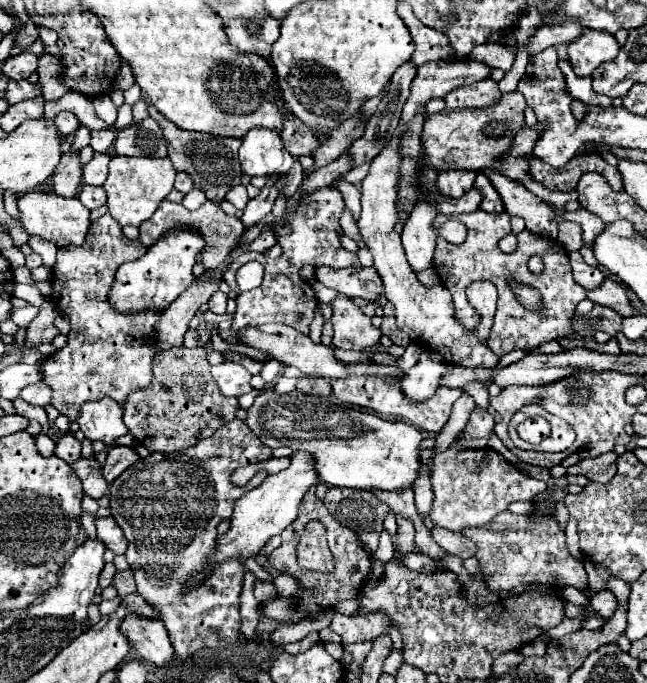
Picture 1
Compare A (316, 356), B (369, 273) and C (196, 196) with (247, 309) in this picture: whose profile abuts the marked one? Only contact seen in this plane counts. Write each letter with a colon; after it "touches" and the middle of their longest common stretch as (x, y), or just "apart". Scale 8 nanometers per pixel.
A: touches (271, 322)
B: touches (333, 266)
C: apart

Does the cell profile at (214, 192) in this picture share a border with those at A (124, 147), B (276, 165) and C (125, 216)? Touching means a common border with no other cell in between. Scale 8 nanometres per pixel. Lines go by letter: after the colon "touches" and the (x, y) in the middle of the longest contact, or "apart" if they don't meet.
A: touches (162, 132)
B: touches (238, 159)
C: touches (172, 163)

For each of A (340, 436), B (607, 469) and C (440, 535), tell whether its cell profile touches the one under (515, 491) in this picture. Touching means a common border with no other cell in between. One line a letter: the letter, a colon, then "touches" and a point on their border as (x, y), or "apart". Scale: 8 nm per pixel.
A: touches (419, 458)
B: apart
C: touches (448, 528)

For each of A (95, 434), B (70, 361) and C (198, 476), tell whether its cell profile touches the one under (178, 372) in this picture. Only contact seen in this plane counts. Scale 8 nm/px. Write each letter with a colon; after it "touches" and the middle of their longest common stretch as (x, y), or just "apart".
A: touches (124, 421)
B: touches (150, 383)
C: touches (196, 443)

